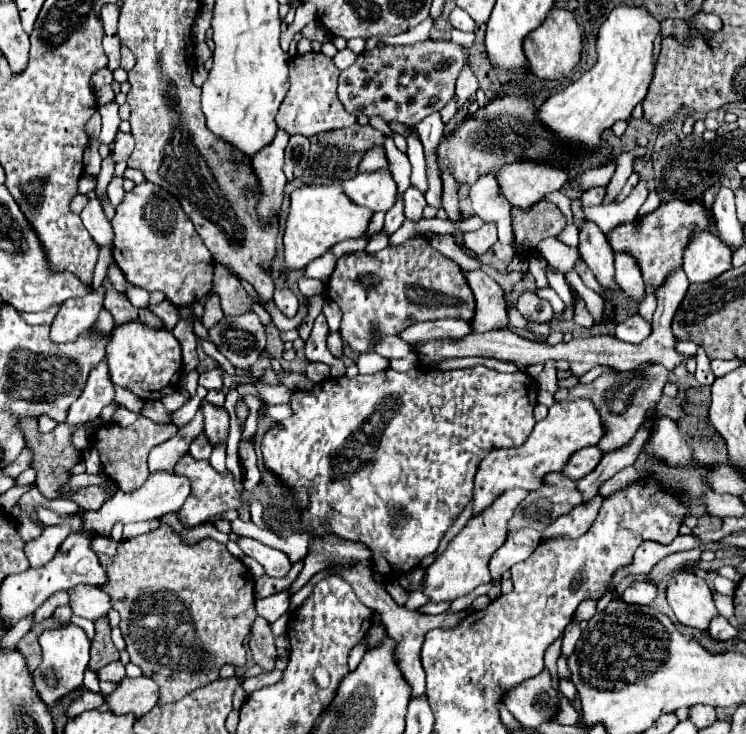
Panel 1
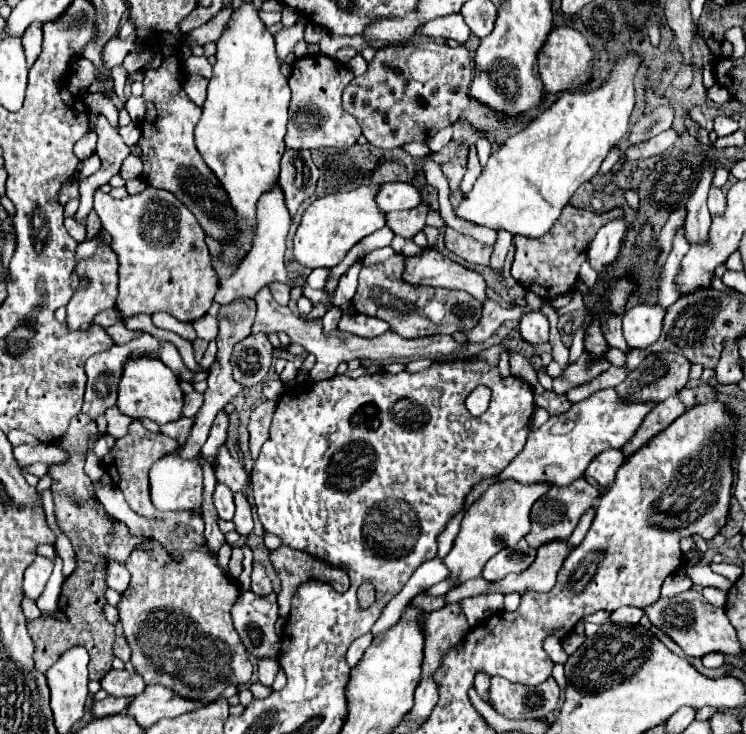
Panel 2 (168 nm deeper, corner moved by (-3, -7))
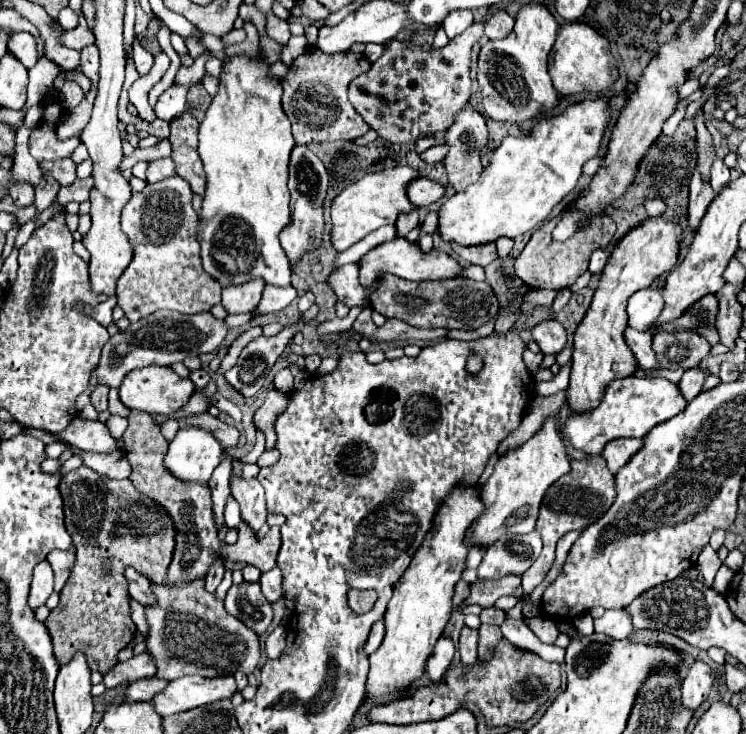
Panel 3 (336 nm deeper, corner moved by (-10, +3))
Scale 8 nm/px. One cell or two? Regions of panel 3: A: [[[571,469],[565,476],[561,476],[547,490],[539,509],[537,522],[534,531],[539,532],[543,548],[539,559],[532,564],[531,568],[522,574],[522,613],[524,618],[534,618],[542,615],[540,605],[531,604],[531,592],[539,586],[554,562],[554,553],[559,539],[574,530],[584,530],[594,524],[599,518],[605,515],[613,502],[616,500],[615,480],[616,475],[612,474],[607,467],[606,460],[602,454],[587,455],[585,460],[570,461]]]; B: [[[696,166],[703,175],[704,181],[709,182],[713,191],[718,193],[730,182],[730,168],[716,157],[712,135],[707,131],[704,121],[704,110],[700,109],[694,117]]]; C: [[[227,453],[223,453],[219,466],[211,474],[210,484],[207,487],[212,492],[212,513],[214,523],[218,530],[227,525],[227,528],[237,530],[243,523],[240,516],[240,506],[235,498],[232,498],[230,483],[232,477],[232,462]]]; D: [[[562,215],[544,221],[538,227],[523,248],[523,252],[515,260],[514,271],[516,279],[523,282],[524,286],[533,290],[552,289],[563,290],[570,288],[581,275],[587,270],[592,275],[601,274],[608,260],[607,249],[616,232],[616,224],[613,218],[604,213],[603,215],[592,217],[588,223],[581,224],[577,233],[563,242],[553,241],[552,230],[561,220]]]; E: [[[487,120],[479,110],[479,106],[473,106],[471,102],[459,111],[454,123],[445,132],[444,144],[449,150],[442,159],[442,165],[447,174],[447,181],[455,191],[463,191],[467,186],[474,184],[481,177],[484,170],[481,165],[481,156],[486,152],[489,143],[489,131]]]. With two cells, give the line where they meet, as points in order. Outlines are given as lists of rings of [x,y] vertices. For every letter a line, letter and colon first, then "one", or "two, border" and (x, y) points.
A: one
B: two, border (716, 157), (710, 164), (709, 181)
C: two, border (231, 497), (226, 501), (223, 509), (223, 518), (226, 524)
D: two, border (606, 250), (604, 248), (596, 248), (590, 254), (588, 269)
E: one

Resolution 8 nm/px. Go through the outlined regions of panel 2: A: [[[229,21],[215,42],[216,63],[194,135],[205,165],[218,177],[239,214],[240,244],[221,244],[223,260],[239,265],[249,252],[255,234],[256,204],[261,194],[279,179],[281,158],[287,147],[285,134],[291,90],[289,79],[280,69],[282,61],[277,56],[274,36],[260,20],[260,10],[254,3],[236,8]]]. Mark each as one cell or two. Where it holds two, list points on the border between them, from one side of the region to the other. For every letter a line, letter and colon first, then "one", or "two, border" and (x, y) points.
A: one

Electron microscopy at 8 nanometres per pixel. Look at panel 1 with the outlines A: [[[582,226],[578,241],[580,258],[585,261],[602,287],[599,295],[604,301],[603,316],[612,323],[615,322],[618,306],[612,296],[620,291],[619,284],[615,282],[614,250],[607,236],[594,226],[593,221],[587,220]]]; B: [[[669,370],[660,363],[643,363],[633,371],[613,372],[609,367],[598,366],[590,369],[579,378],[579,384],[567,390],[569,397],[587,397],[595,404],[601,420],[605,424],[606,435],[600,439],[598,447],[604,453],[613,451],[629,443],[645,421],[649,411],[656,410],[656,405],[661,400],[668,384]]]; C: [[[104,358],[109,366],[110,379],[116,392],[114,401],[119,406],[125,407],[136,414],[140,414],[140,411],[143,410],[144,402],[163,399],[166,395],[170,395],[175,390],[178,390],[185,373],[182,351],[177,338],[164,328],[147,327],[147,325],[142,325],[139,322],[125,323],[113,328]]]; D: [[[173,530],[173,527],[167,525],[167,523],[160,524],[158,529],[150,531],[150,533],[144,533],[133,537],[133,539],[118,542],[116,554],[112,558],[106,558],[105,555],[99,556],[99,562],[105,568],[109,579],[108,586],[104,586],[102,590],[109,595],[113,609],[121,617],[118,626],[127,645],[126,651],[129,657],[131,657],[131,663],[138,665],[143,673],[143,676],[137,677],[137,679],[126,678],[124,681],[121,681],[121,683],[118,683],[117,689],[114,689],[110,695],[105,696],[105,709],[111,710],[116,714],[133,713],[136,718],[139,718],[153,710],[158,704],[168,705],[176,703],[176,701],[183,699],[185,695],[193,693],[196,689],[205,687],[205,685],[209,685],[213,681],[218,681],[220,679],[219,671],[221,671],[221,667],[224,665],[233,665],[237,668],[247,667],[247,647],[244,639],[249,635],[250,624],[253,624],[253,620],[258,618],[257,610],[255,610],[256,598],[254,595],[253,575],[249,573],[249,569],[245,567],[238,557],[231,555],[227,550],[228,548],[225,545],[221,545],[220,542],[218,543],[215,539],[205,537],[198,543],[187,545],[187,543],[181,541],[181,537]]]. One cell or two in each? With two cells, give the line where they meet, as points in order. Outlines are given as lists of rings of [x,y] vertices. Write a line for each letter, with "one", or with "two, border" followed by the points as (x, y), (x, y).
A: one
B: two, border (614, 372), (599, 374), (591, 382), (579, 384)
C: two, border (114, 386), (126, 388), (144, 401)
D: two, border (143, 676), (148, 676), (158, 686), (159, 703)

